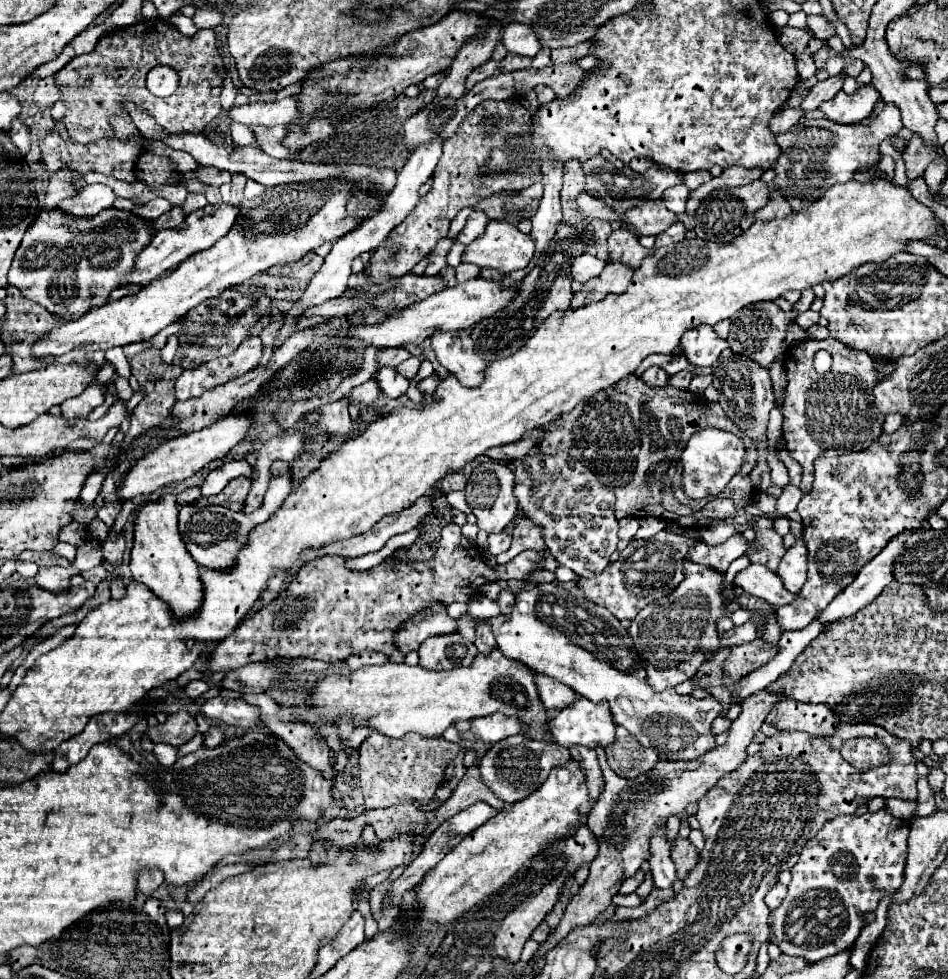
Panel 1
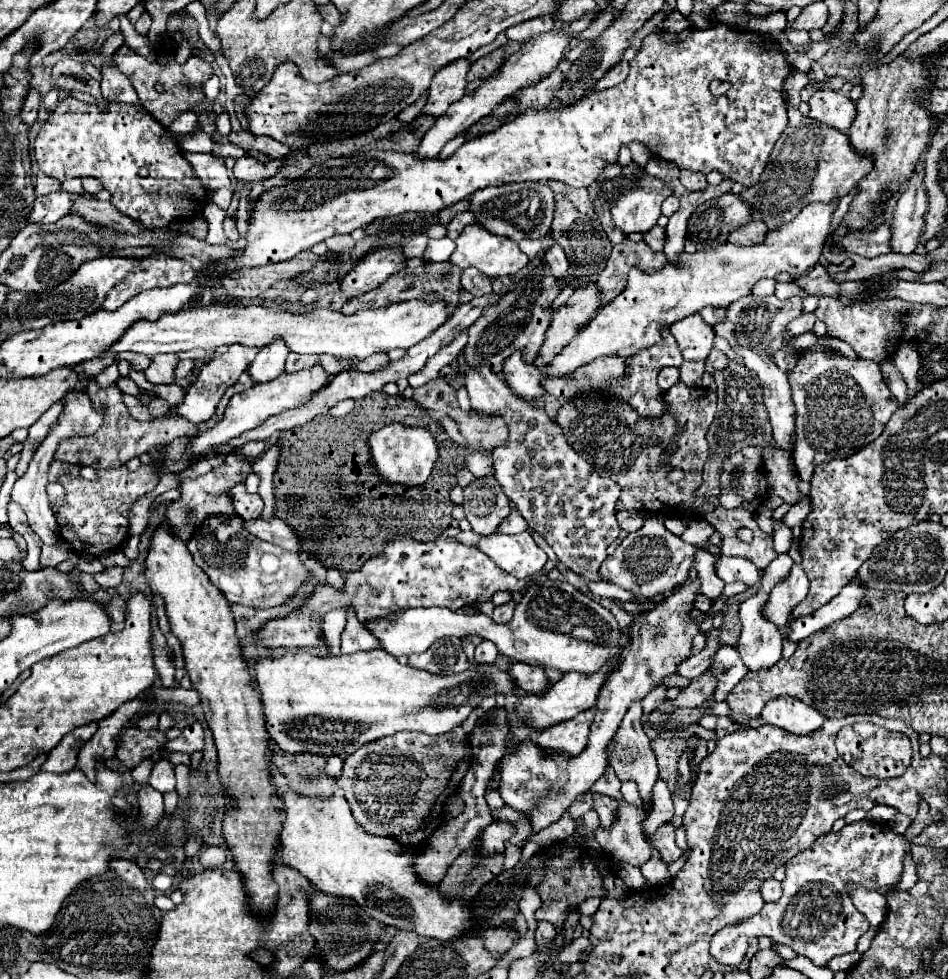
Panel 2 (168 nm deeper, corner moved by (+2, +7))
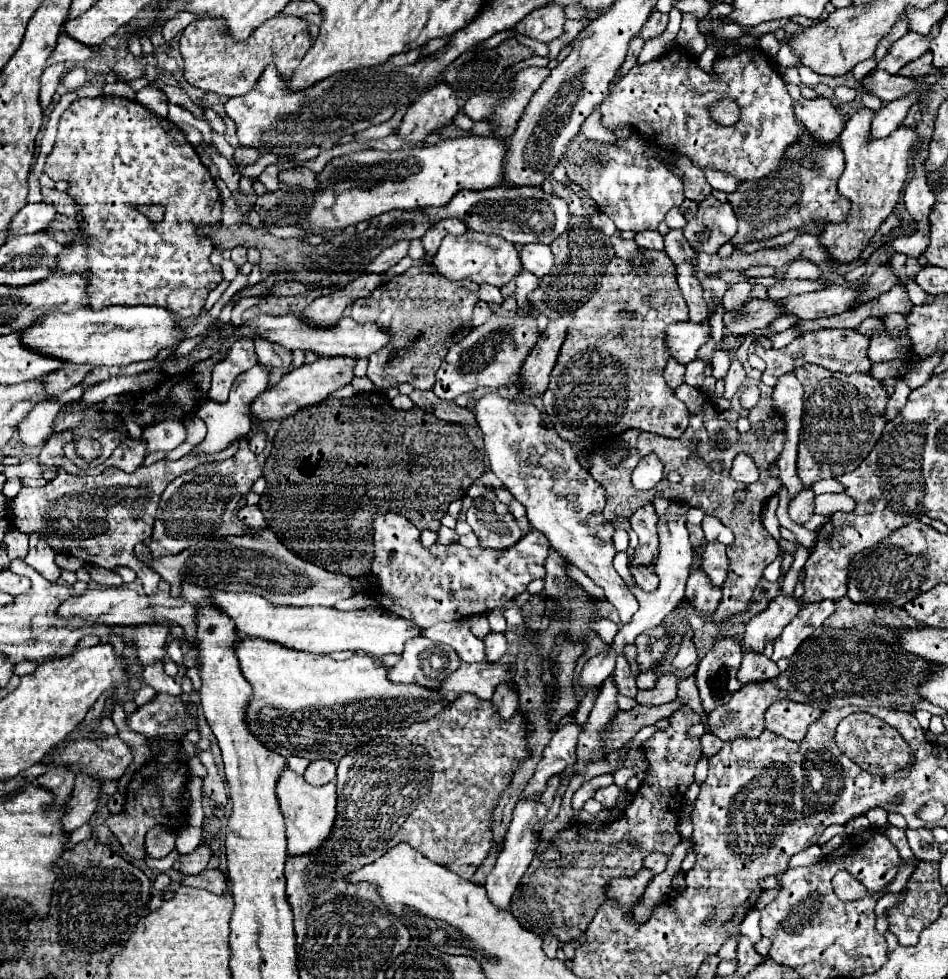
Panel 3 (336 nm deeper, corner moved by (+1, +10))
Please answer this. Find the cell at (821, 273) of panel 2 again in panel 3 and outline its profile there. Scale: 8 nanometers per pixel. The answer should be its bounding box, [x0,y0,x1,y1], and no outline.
[725,298,783,336]

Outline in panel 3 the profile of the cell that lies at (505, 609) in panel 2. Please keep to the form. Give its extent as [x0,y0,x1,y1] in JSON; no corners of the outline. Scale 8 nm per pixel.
[483,632,507,662]

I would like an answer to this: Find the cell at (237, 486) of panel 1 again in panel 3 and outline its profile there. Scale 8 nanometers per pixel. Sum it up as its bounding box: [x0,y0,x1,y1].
[239,504,267,530]

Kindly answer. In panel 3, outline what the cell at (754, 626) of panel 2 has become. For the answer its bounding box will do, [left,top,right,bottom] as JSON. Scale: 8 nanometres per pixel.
[737,650,779,684]

